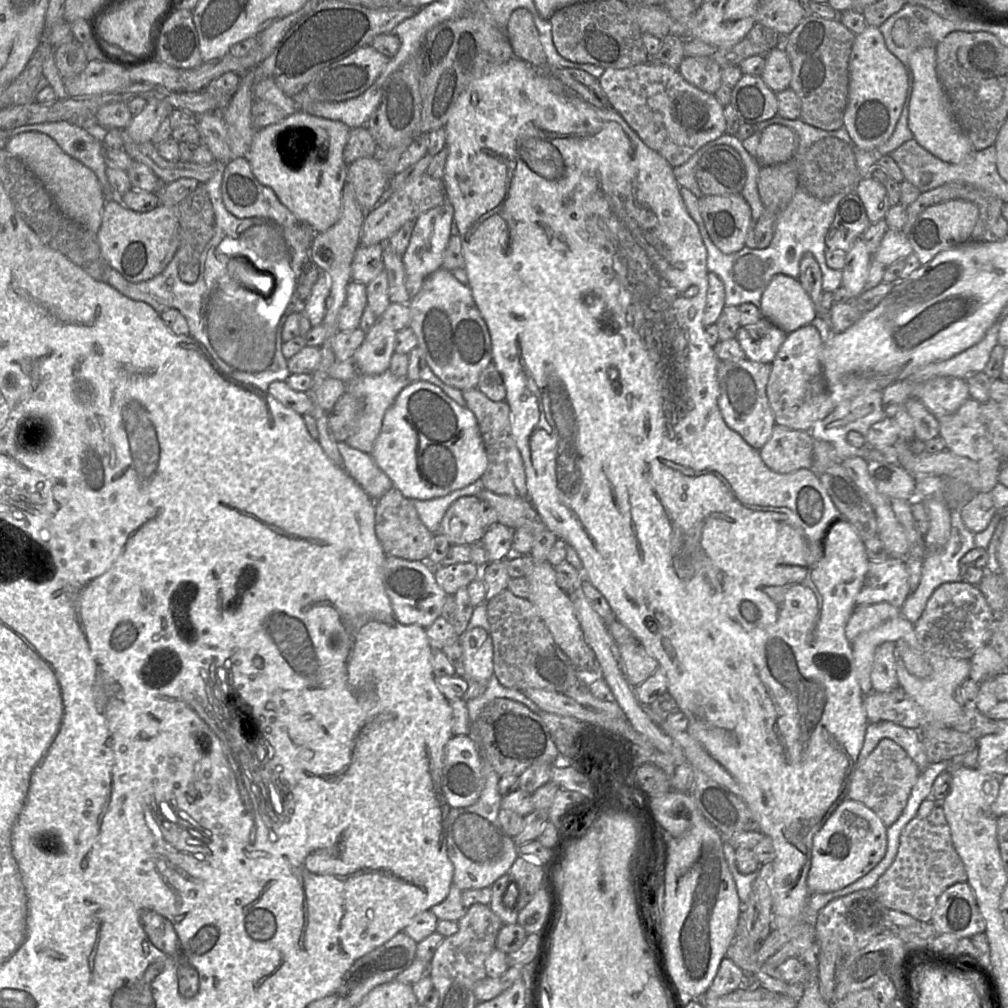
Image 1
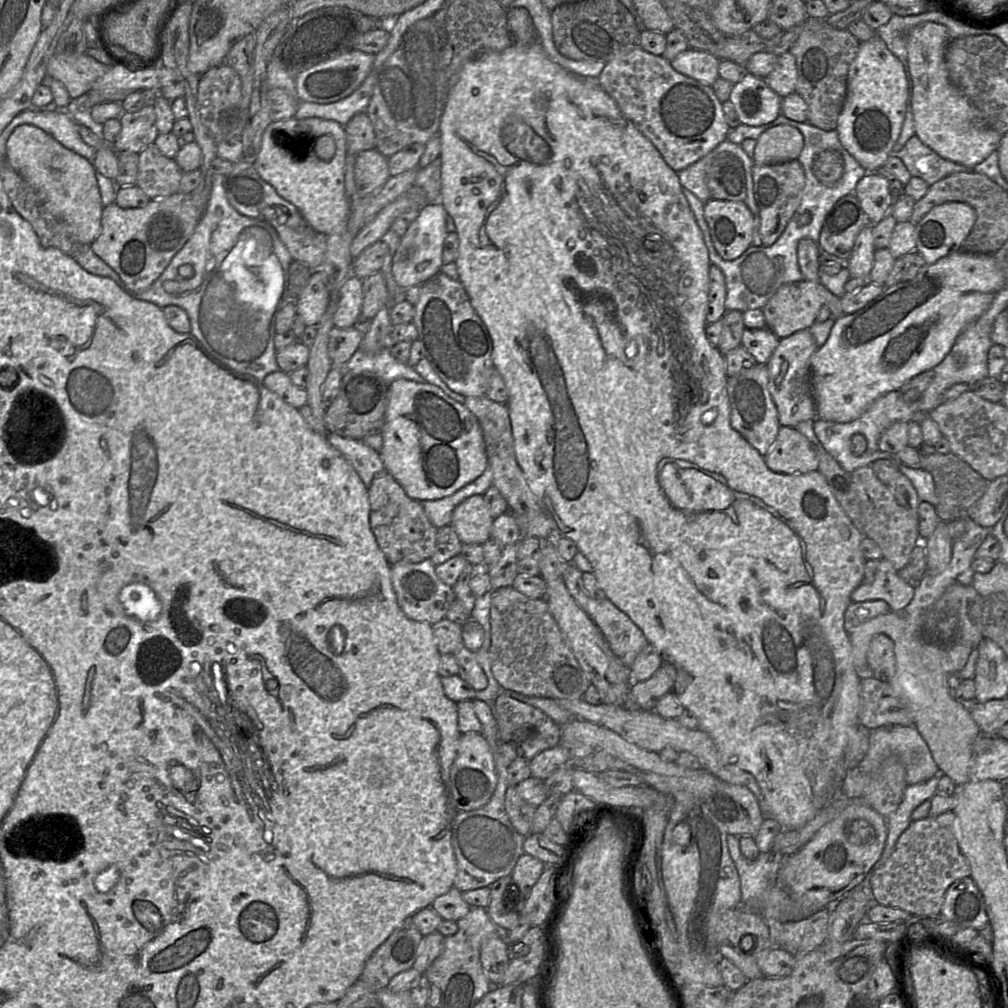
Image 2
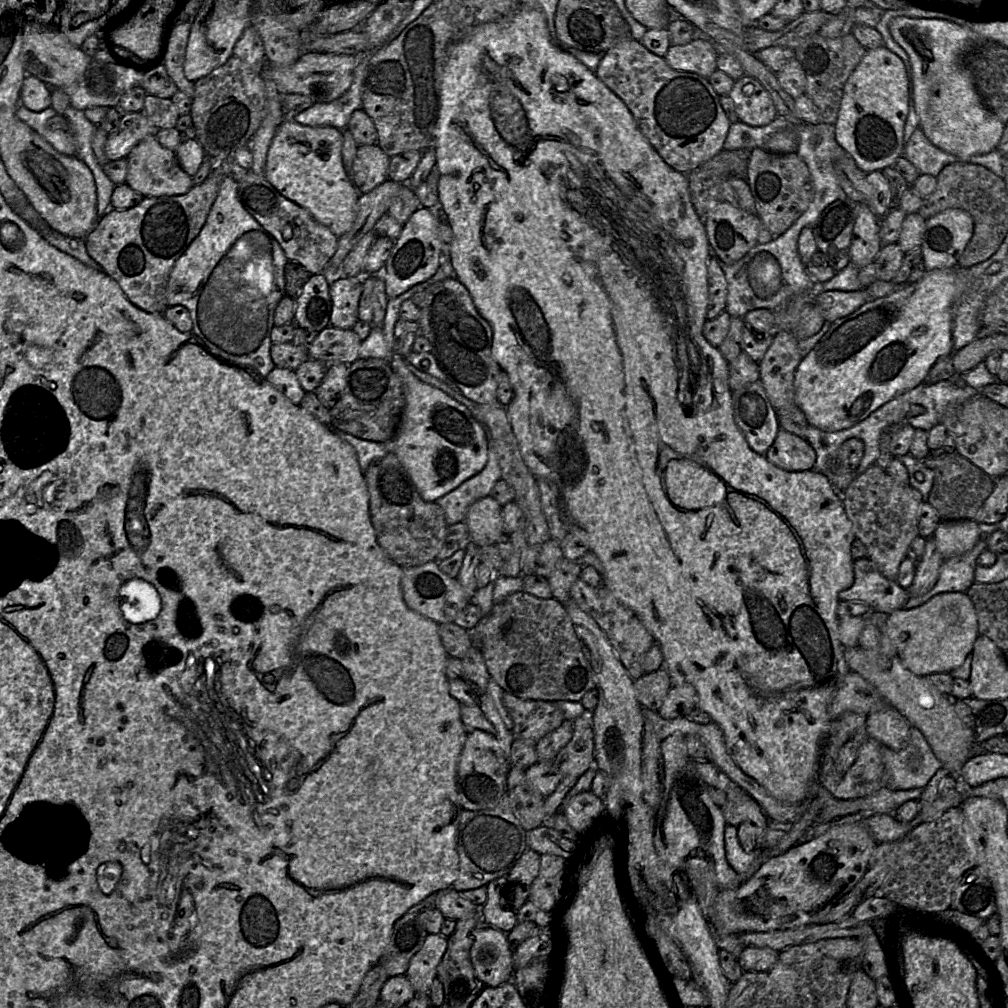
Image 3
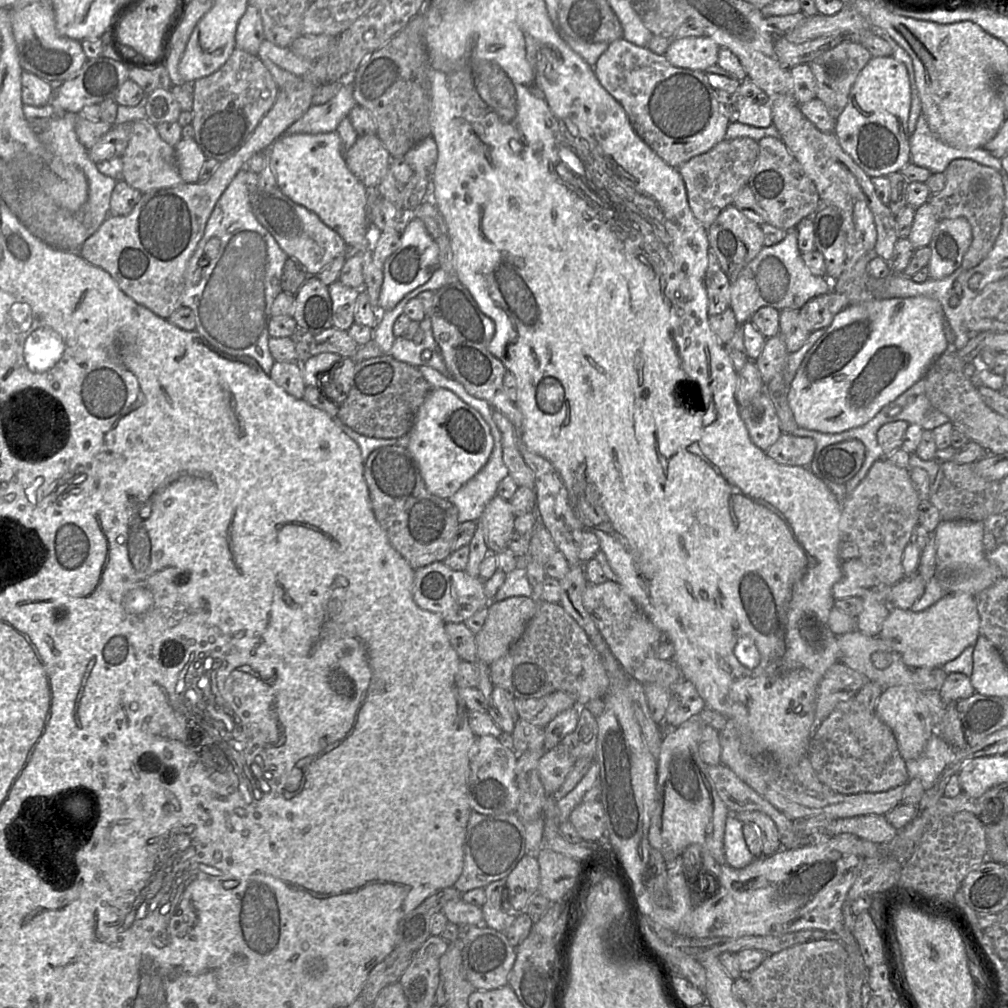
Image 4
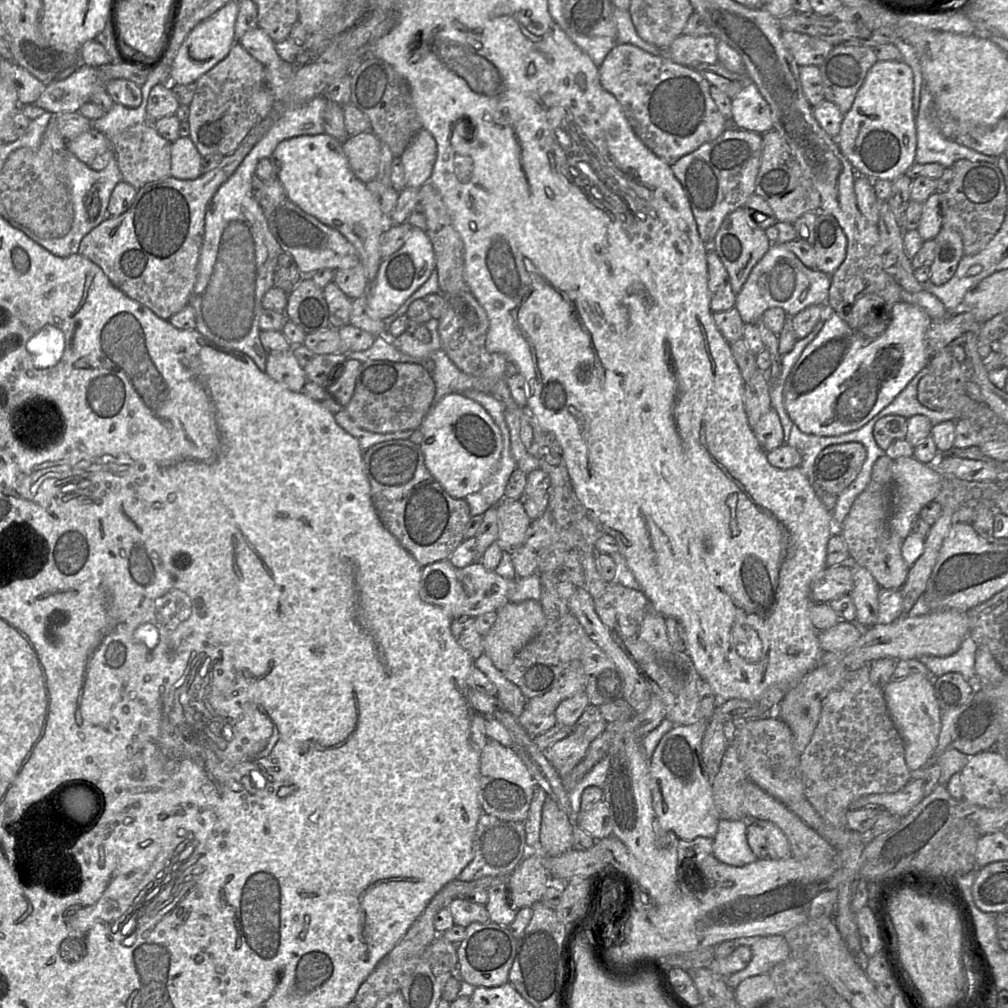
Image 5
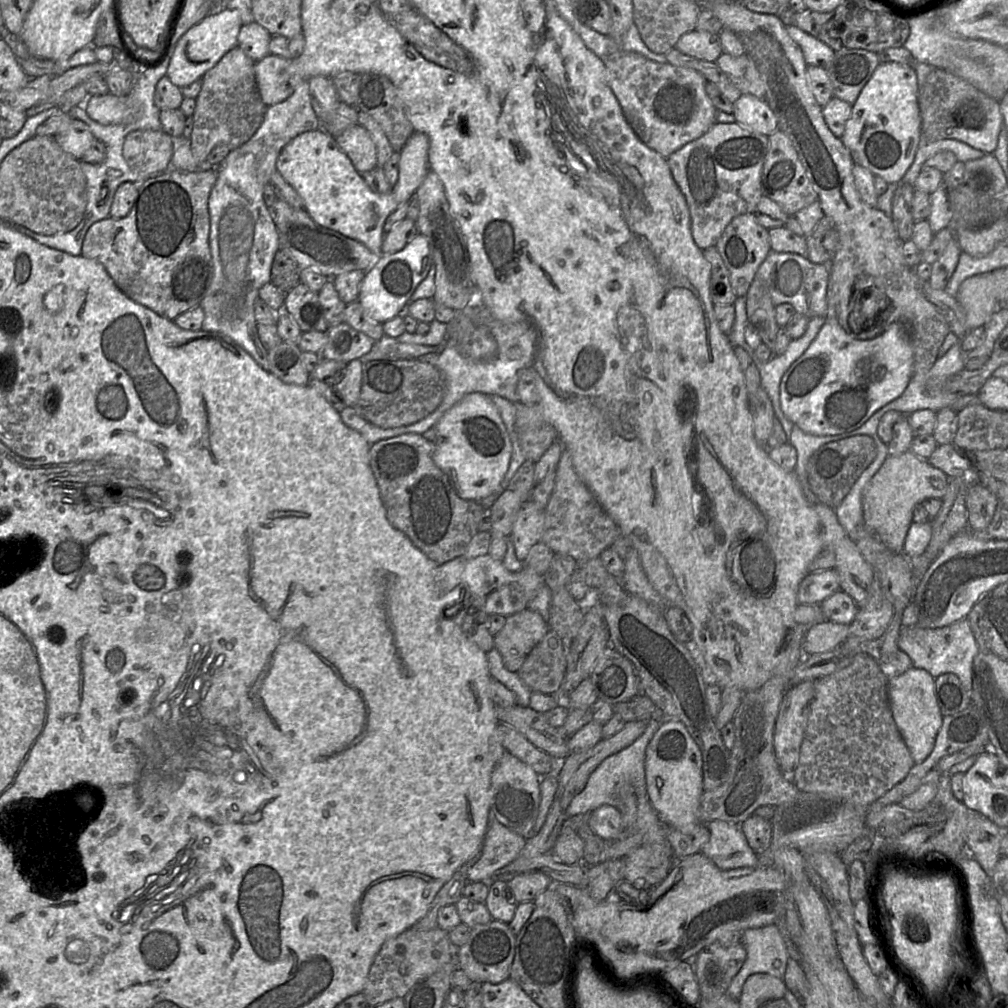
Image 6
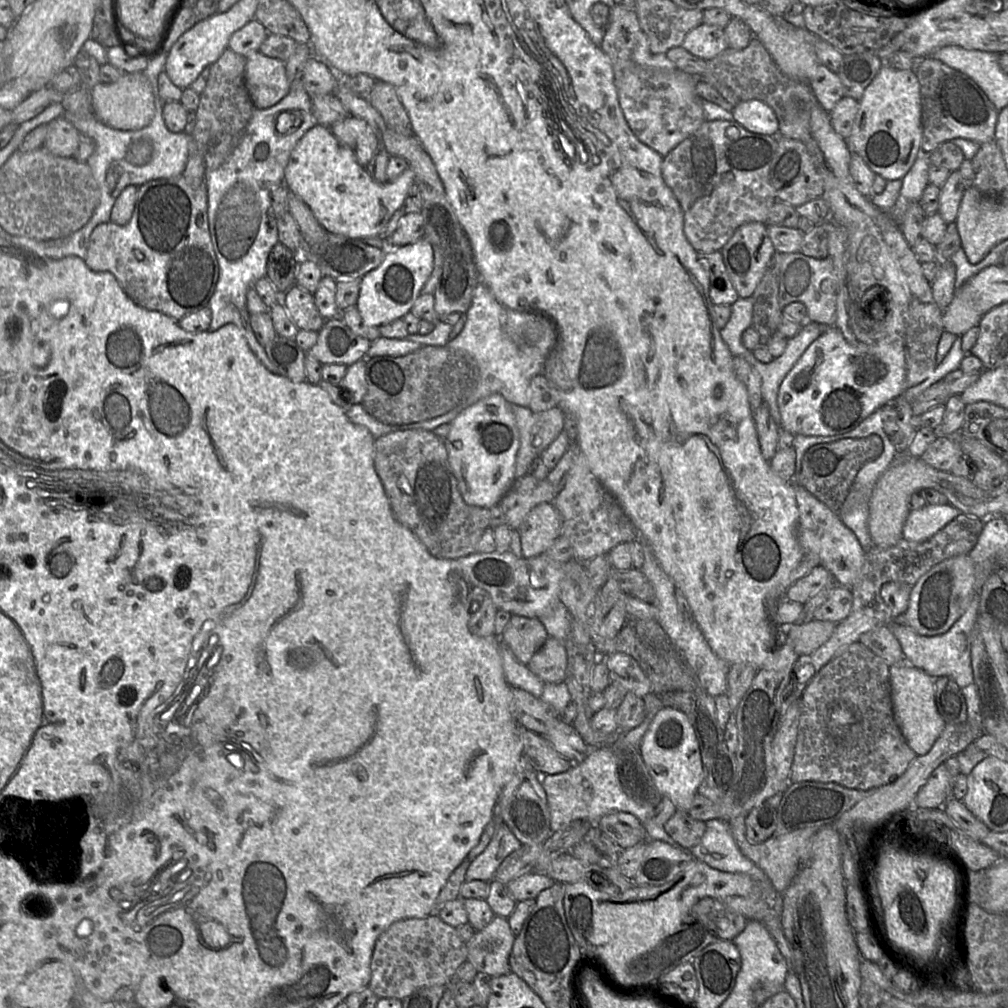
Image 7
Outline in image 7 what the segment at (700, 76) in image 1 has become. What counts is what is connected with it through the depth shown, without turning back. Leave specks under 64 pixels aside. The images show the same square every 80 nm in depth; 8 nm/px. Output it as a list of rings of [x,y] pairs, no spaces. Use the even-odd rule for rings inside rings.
[[[702,23],[692,29],[681,45],[690,54],[703,60],[711,60],[728,48],[724,29]]]

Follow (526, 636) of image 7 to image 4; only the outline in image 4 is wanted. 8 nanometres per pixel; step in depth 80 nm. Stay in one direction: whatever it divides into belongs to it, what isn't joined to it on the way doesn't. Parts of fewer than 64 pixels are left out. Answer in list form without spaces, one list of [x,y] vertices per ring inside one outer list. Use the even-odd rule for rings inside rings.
[[[521,596],[491,601],[486,620],[475,634],[478,659],[490,665],[504,656],[535,615],[537,602],[535,597]]]

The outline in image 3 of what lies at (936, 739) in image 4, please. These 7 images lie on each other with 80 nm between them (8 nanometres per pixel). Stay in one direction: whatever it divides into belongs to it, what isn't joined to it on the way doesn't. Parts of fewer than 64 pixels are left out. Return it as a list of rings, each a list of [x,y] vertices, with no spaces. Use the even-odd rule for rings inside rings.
[[[915,727],[910,728],[904,749],[896,751],[882,745],[881,753],[883,784],[890,790],[923,790],[942,767],[923,734]]]

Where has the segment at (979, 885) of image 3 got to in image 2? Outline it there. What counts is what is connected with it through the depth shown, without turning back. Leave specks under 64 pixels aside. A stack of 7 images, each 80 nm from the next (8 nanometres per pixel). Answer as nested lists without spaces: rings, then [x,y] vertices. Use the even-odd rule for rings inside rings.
[[[971,876],[948,887],[940,914],[961,928],[980,931],[989,923],[983,894]]]

